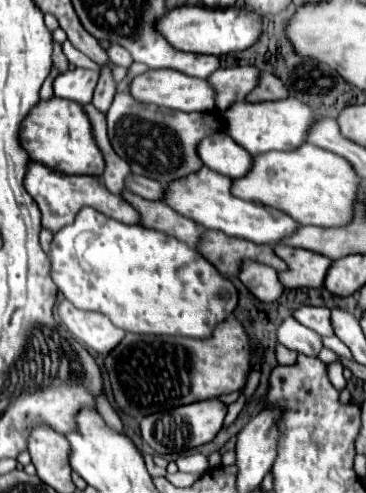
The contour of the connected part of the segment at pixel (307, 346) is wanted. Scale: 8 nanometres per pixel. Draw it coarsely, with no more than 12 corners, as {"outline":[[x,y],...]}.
{"outline":[[288,317],[278,341],[308,357],[324,347],[322,337]]}

